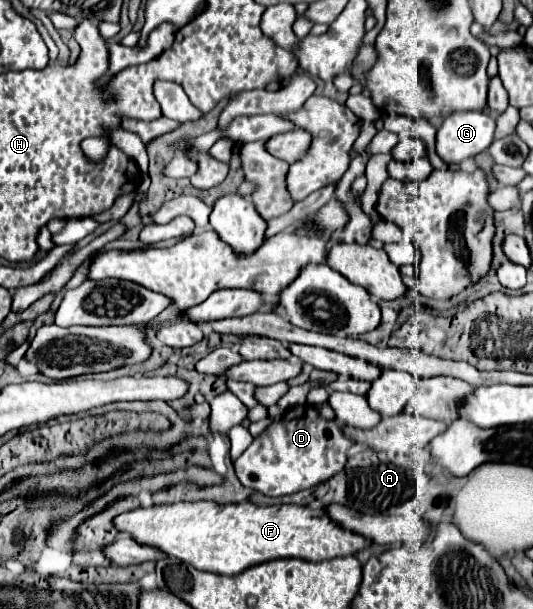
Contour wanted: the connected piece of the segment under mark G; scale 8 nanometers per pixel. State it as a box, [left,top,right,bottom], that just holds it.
[436,111,496,165]

